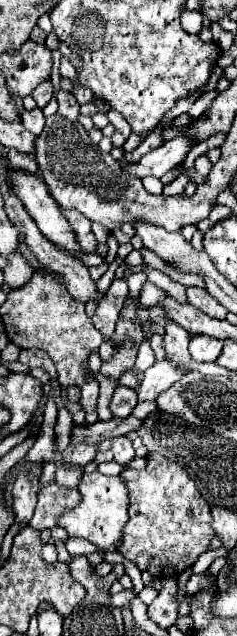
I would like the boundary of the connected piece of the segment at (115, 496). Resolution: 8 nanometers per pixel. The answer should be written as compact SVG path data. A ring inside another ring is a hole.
M92 472L92 474L82 476L78 490L82 494L82 502L74 510L60 516L60 526L64 526L66 532L72 536L88 538L102 550L116 550L118 538L122 534L122 526L128 520L126 484L122 482L120 476L104 476L100 472Z

